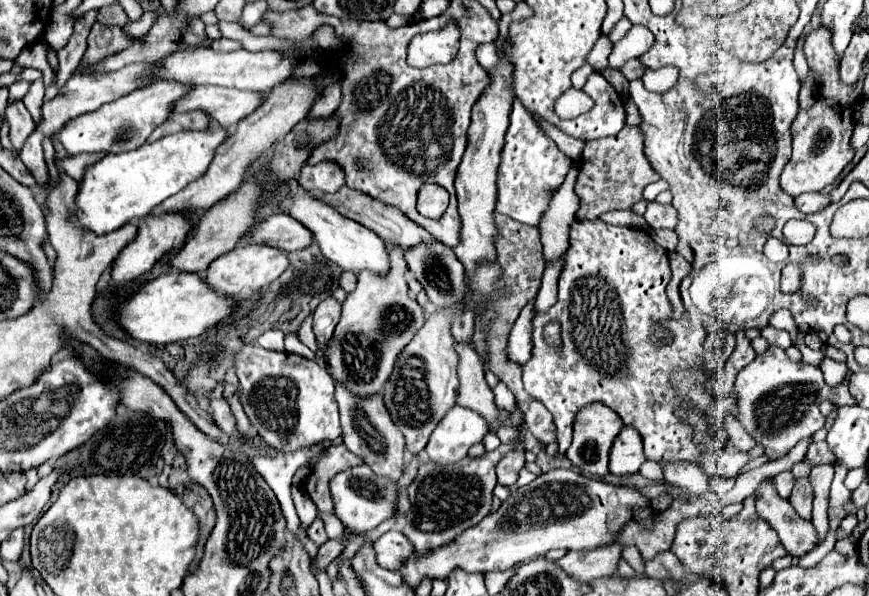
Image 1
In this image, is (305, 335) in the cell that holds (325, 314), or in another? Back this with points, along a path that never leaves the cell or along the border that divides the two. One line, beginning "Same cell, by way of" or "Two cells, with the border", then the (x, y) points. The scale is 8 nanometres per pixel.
Two cells, with the border (313, 314), (313, 331), (314, 334), (316, 334), (316, 342), (318, 344), (318, 351), (316, 353)

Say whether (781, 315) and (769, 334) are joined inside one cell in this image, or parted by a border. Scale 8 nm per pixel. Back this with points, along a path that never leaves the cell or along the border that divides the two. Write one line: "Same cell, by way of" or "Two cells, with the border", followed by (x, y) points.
Two cells, with the border (769, 324), (776, 327), (777, 329), (785, 330), (786, 332), (788, 332), (788, 334), (790, 334), (792, 345)

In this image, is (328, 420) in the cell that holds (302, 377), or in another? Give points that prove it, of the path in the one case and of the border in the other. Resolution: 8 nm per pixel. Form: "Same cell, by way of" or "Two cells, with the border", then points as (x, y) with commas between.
Same cell, by way of (326, 418)

